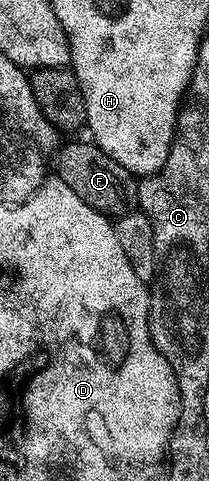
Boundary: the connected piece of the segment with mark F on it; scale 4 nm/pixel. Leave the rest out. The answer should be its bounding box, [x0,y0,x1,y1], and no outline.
[54,138,138,218]

